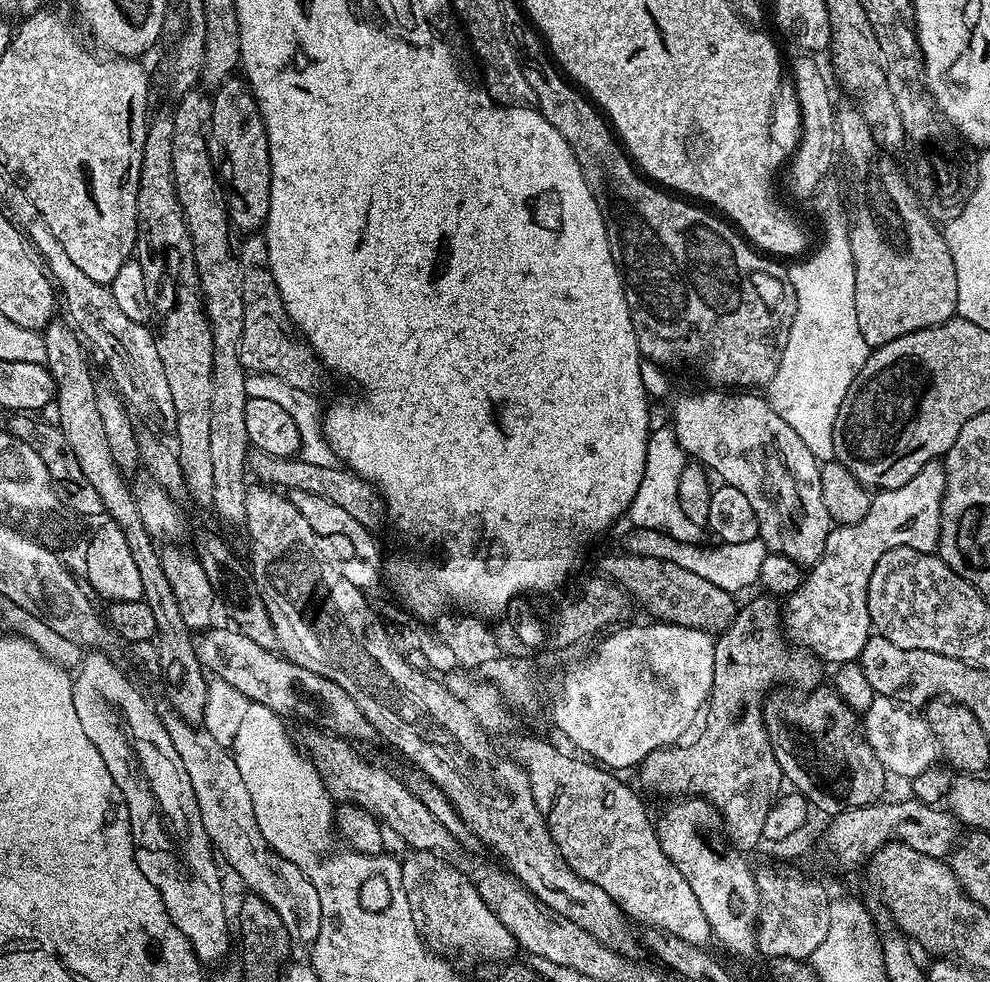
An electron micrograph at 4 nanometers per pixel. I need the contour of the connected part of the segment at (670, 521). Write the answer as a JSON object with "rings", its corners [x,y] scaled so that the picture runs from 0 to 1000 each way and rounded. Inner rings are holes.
{"rings":[[[656,443],[651,488],[634,520],[639,537],[663,540],[696,555],[710,555],[714,551],[714,541],[690,522],[685,509],[685,490],[694,471],[695,464],[690,456],[684,456],[683,460],[663,460],[663,445]]]}

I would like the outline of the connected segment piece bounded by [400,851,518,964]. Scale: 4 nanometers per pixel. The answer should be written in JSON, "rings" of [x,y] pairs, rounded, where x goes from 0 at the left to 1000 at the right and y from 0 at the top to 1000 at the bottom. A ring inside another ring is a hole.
{"rings":[[[417,867],[407,873],[404,885],[406,906],[410,906],[420,945],[437,966],[462,969],[467,977],[481,982],[505,982],[523,969],[519,951],[489,921],[476,895],[470,889],[468,892],[449,873]]]}

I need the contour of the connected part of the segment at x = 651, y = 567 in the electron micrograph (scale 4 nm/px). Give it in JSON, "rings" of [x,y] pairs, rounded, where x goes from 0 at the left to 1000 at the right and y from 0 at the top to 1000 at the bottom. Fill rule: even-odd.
{"rings":[[[626,560],[619,566],[608,567],[606,578],[605,581],[613,590],[625,595],[637,610],[639,607],[659,626],[656,628],[672,635],[726,646],[739,636],[739,630],[745,622],[745,615],[739,612],[742,611],[740,604],[726,600],[721,594],[683,576],[681,572],[637,566],[633,561]]]}

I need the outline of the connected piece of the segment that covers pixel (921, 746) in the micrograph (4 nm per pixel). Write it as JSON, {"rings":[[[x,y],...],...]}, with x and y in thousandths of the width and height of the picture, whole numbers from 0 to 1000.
{"rings":[[[882,708],[877,722],[871,725],[871,740],[875,756],[879,756],[879,764],[891,776],[894,787],[914,790],[914,795],[921,795],[931,784],[946,777],[947,759],[932,728],[918,723],[912,717],[894,709]]]}

